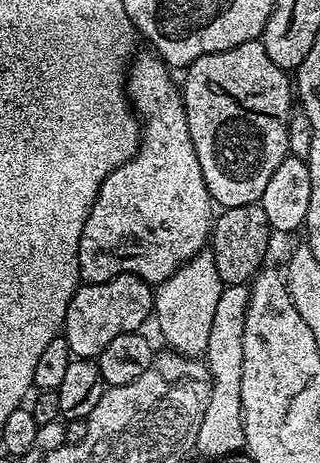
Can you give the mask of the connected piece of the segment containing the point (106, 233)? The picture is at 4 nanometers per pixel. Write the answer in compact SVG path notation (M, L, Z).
M149 50L143 52L134 55L127 72L127 95L143 121L141 142L131 159L103 178L103 186L99 186L91 214L87 214L87 222L83 222L83 230L79 234L77 265L81 271L80 279L87 284L107 282L116 276L138 276L151 286L162 284L211 240L215 205L203 182L203 170L199 170L191 130L187 130L181 89L178 81L173 81L174 73L169 65L160 56Z

